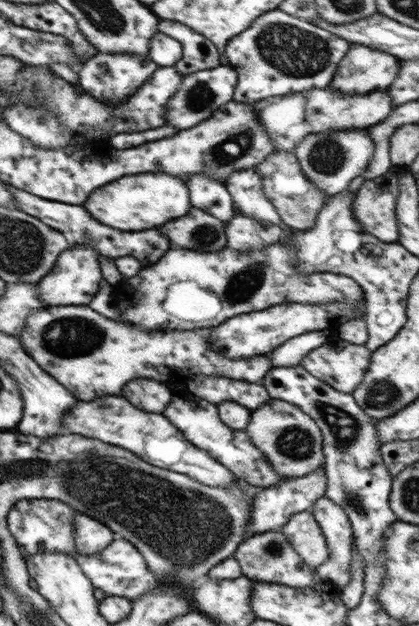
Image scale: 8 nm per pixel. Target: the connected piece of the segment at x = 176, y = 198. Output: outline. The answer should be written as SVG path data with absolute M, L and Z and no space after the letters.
M158 172L118 178L118 182L102 186L102 190L94 190L94 194L90 194L88 202L84 204L84 208L92 214L94 220L124 232L148 230L160 226L168 220L176 220L188 214L191 207L186 181L172 174L158 174Z

